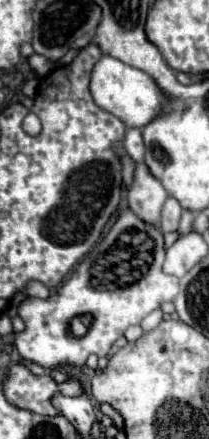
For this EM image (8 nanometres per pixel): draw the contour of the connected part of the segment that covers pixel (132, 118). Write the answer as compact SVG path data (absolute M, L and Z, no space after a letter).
M101 56L101 60L95 64L91 72L91 94L95 98L95 104L103 110L111 112L113 116L121 118L127 128L141 128L147 126L157 114L161 114L167 98L157 88L155 80L147 76L145 72L123 64L121 60L113 56Z

